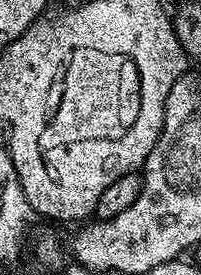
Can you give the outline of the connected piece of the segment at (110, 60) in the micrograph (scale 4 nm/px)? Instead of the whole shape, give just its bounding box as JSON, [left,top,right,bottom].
[53,54,141,148]

